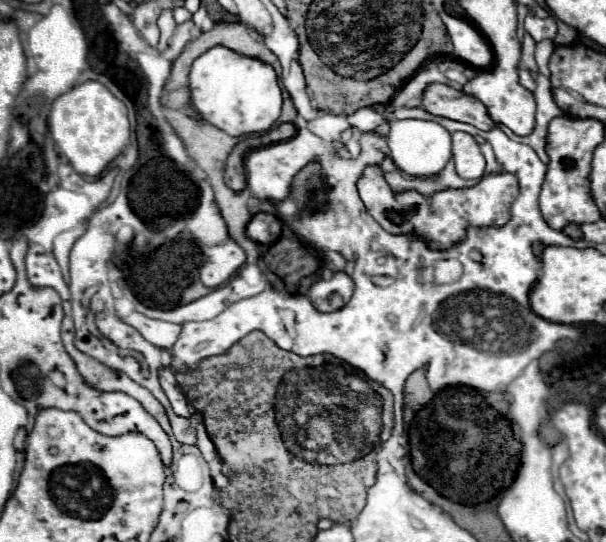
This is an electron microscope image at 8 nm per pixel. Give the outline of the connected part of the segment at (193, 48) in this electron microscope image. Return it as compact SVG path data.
M221 22L209 32L203 32L199 38L187 44L187 48L181 52L181 56L171 66L171 78L187 78L191 64L195 58L199 58L203 52L207 52L213 46L225 46L241 56L257 58L263 62L263 54L271 54L271 50L263 44L263 38L245 24L227 24Z

